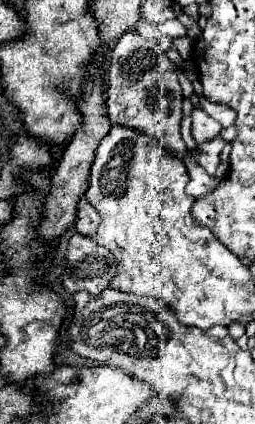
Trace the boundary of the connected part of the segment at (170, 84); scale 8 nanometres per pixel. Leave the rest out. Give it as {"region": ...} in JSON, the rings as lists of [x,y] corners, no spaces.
{"region":[[[138,32],[124,34],[112,50],[109,71],[109,89],[107,108],[110,120],[114,124],[140,130],[158,140],[164,140],[170,148],[182,156],[190,177],[185,192],[194,198],[201,198],[212,192],[220,178],[206,174],[205,170],[193,158],[188,158],[186,144],[180,136],[180,118],[182,118],[182,88],[178,84],[176,66],[160,52],[150,48],[150,42],[142,42]]]}

